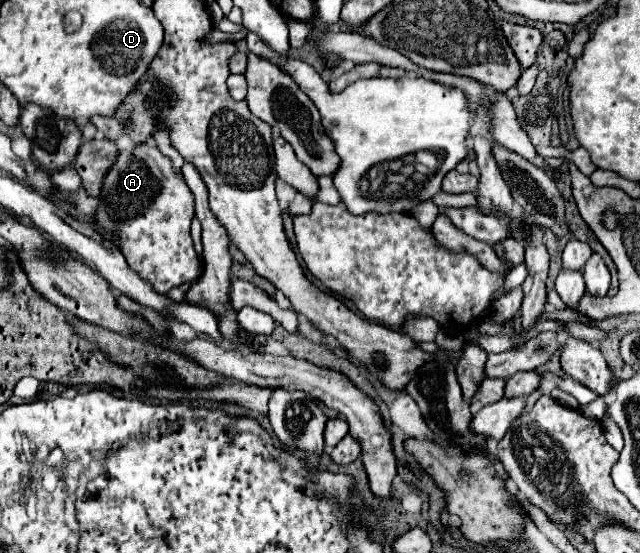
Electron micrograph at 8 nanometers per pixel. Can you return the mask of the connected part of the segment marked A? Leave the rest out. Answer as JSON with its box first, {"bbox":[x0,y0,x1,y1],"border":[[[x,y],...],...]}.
{"bbox":[95,140,203,294],"border":[[[149,140],[135,144],[131,150],[119,150],[115,166],[107,170],[107,178],[103,180],[101,194],[97,196],[99,206],[95,210],[95,222],[99,222],[99,226],[107,226],[107,230],[119,230],[119,234],[123,234],[123,246],[119,246],[121,254],[127,258],[131,270],[143,276],[145,282],[151,282],[157,294],[167,294],[171,288],[181,284],[193,284],[199,280],[199,274],[203,274],[203,262],[195,254],[189,234],[189,226],[195,216],[195,196],[181,174],[173,170],[167,174],[161,168],[165,160],[167,158],[157,150],[157,146],[151,146]]]}

